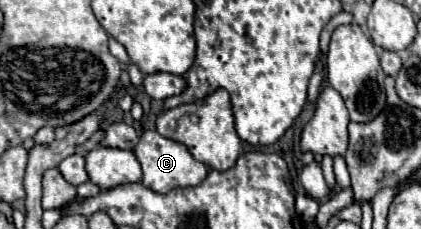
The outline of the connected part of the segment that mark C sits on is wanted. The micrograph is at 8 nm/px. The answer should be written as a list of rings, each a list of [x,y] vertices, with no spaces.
[[[145,131],[141,135],[137,147],[133,149],[133,153],[137,155],[141,169],[143,169],[143,181],[141,183],[145,187],[153,189],[155,193],[169,193],[171,189],[177,189],[177,187],[195,187],[209,173],[209,167],[205,167],[201,161],[195,161],[185,145],[175,143],[171,139],[165,139],[157,131]]]

